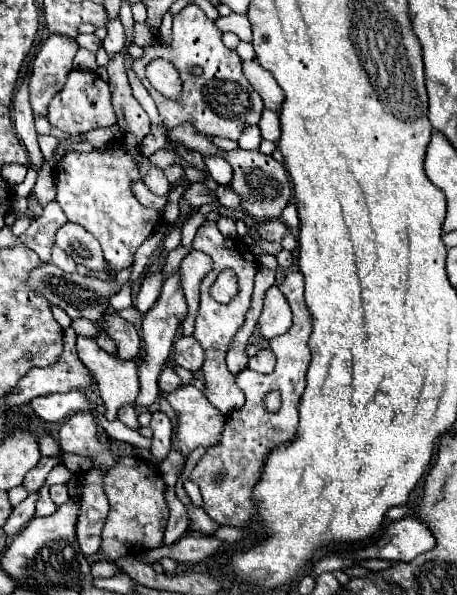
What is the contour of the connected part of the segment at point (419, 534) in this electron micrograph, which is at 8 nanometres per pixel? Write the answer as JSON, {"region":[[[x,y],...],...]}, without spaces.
{"region":[[[402,518],[402,520],[394,521],[386,532],[372,544],[366,548],[368,558],[382,558],[382,560],[390,560],[390,562],[410,562],[414,560],[418,554],[434,548],[436,540],[432,538],[432,532],[428,530],[428,526],[414,518]]]}

